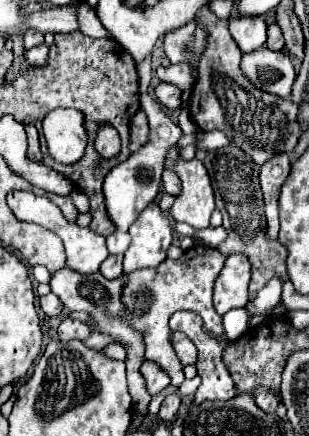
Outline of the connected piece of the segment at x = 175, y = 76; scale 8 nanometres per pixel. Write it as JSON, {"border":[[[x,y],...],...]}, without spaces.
{"border":[[[187,59],[169,67],[159,67],[157,75],[161,81],[177,85],[181,91],[187,91],[193,85],[192,62]]]}

